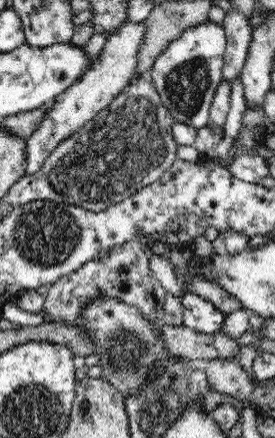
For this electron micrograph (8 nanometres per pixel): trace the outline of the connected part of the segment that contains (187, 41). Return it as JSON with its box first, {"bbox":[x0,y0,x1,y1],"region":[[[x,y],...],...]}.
{"bbox":[146,19,227,129],"region":[[[207,19],[199,25],[186,27],[153,62],[146,75],[155,84],[161,102],[176,122],[185,123],[196,129],[209,123],[209,107],[222,79],[225,45],[227,36],[223,24],[217,25]]]}

